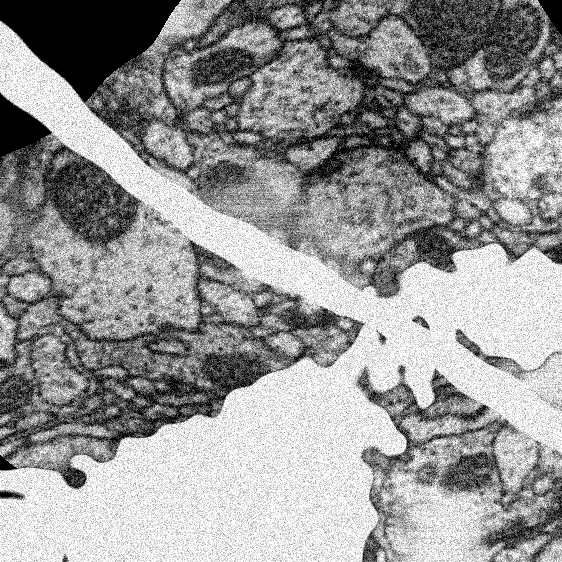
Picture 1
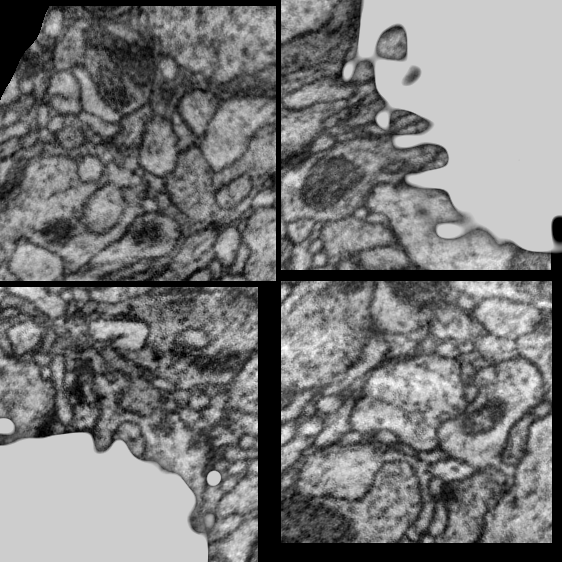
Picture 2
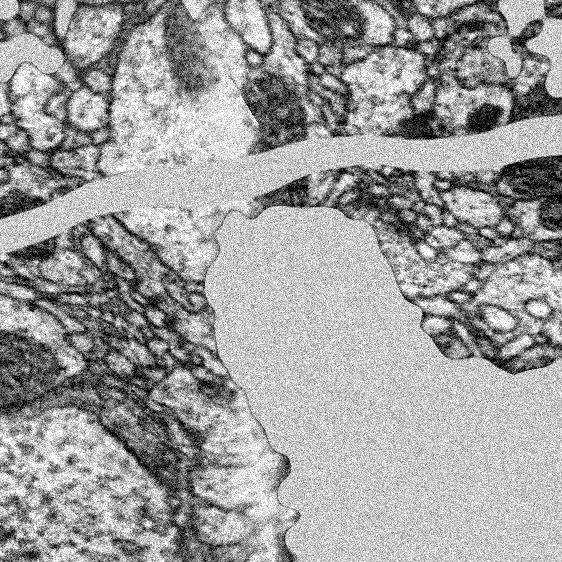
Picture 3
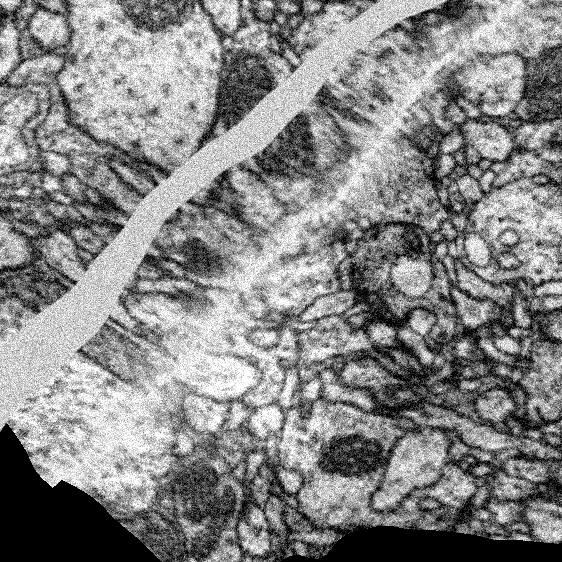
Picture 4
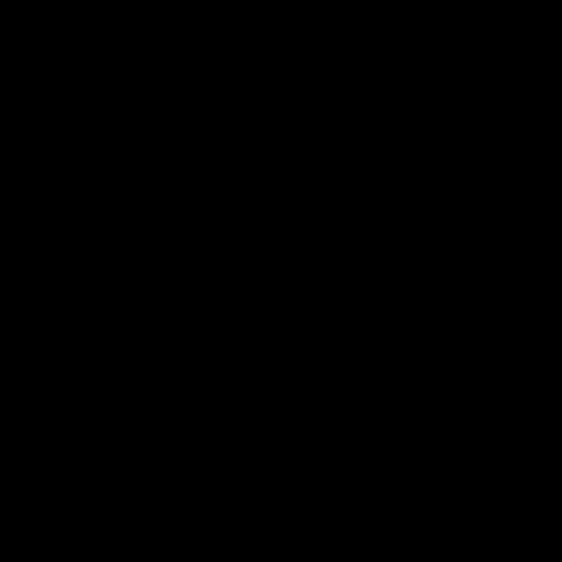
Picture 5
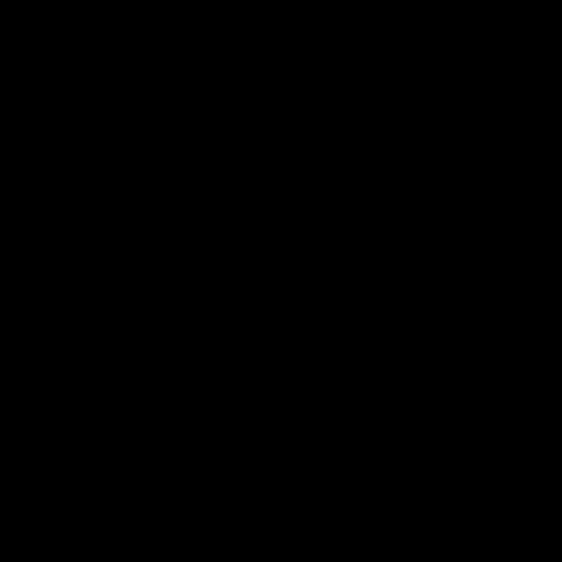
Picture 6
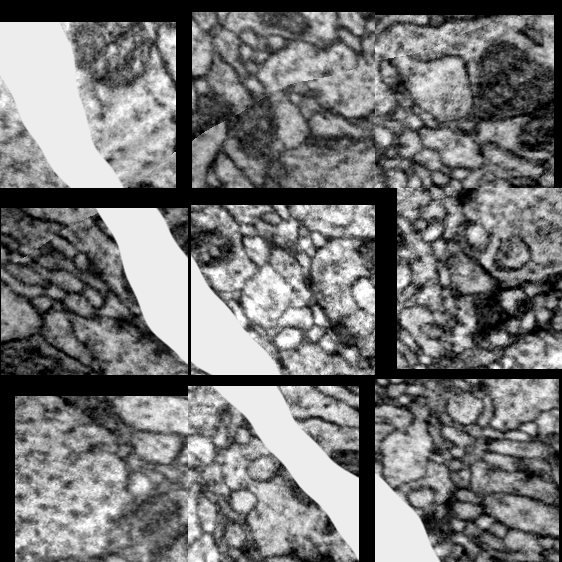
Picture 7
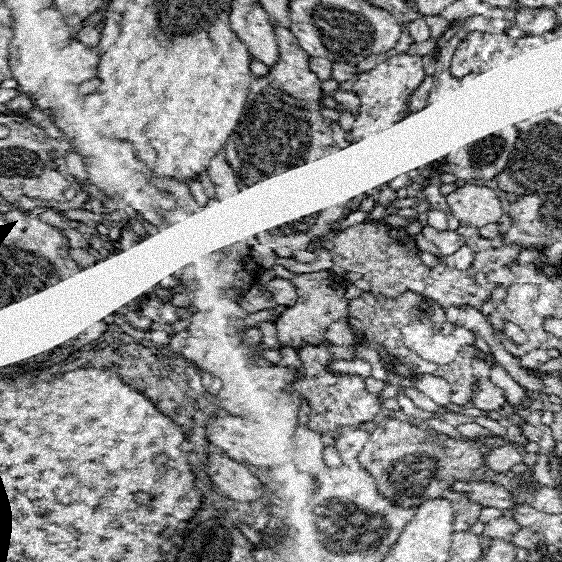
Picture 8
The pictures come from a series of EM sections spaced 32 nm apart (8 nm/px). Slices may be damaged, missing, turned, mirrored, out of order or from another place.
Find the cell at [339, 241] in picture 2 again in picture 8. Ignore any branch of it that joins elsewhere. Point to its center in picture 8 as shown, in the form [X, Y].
[227, 190]

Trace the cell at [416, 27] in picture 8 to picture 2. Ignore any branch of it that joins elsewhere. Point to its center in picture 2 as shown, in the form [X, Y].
[452, 470]

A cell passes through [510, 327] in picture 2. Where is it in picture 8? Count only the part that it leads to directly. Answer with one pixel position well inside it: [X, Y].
[253, 25]

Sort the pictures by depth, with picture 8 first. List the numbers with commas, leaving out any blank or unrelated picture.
8, 3, 4, 1, 7, 2

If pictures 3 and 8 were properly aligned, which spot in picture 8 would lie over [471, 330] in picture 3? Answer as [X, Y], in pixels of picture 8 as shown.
[491, 343]

